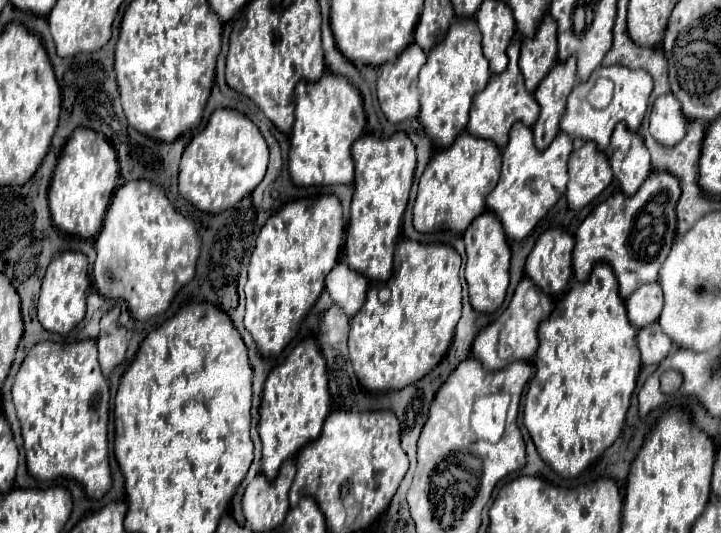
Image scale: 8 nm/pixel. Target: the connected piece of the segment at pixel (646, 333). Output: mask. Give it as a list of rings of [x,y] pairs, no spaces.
[[[651,324],[637,332],[637,344],[641,350],[643,364],[659,364],[667,352],[673,348],[671,338],[659,328],[659,324]]]

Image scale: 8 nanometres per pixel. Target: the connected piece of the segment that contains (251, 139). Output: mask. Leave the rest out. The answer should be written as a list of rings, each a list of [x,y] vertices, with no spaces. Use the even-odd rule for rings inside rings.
[[[219,108],[211,114],[205,130],[201,130],[187,144],[187,148],[183,152],[181,170],[179,170],[179,194],[195,208],[209,212],[209,214],[219,214],[219,212],[235,206],[239,200],[243,200],[257,188],[257,184],[265,176],[267,160],[269,160],[269,150],[267,150],[267,142],[265,142],[263,134],[259,132],[259,128],[241,112],[229,110],[229,108]]]

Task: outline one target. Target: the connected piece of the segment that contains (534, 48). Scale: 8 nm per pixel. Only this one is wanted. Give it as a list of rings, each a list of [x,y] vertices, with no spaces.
[[[547,14],[537,28],[537,34],[533,40],[523,38],[521,44],[521,60],[519,68],[525,78],[527,92],[535,92],[539,82],[547,76],[547,72],[553,68],[557,60],[557,24]]]

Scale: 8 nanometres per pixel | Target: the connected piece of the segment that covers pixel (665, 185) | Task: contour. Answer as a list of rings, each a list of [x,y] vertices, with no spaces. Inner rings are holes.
[[[651,172],[651,176],[647,178],[647,182],[637,190],[637,194],[633,196],[623,196],[621,192],[609,196],[605,202],[601,202],[579,226],[577,234],[575,234],[575,250],[573,250],[573,274],[577,282],[587,280],[587,276],[591,274],[591,268],[597,262],[605,262],[611,264],[617,280],[619,280],[619,292],[621,298],[627,300],[627,296],[631,296],[639,286],[649,284],[649,282],[657,282],[659,278],[659,270],[667,258],[667,252],[671,250],[671,244],[675,240],[675,228],[677,228],[677,216],[675,216],[675,206],[677,200],[681,196],[679,190],[679,180],[675,176],[671,176],[669,172]]]

